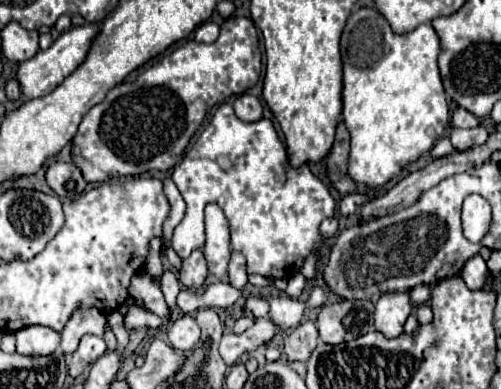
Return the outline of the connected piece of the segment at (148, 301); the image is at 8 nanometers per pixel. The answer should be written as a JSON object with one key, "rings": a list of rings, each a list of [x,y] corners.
{"rings":[[[149,275],[133,277],[129,285],[129,295],[135,297],[149,313],[155,313],[159,317],[165,317],[169,313],[169,307],[161,297],[161,289],[151,281]]]}

